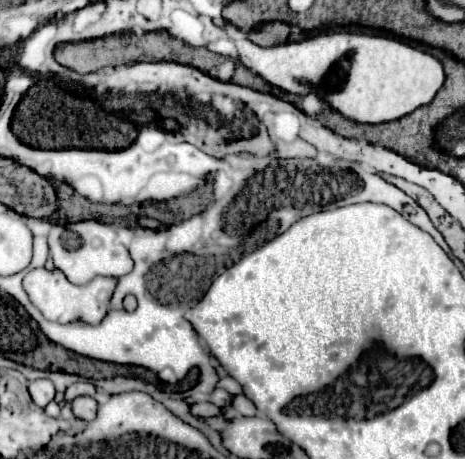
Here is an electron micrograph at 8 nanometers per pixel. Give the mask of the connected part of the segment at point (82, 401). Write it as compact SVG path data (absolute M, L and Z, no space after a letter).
M79 396L75 398L73 402L73 414L79 418L79 420L95 420L95 414L97 414L97 402L91 398L91 396Z

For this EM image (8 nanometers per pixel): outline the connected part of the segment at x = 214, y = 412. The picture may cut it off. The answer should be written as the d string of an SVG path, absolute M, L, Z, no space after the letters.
M199 402L199 404L191 404L191 412L199 418L215 418L221 414L221 408L211 402Z

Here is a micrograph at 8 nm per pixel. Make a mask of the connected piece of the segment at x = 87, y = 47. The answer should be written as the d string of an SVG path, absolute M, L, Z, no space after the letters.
M151 32L151 34L143 34L139 36L109 36L109 38L101 38L101 40L89 40L89 42L77 42L77 44L59 44L55 50L55 60L65 66L71 68L79 74L91 74L91 72L99 72L105 66L119 66L119 64L139 64L139 62L177 62L177 64L185 64L185 66L193 66L209 76L217 76L217 68L221 66L221 62L225 60L219 54L209 52L207 48L195 48L195 50L185 50L185 42L181 40L171 40L165 32Z

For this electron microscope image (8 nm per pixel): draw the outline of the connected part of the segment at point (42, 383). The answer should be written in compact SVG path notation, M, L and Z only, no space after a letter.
M33 380L33 382L29 382L29 394L37 406L45 408L55 396L53 382L51 380Z

